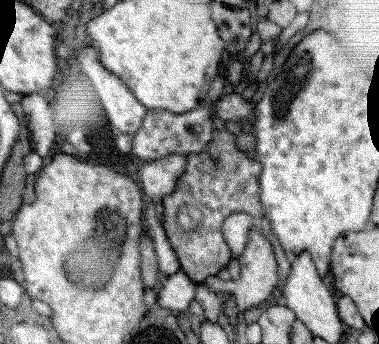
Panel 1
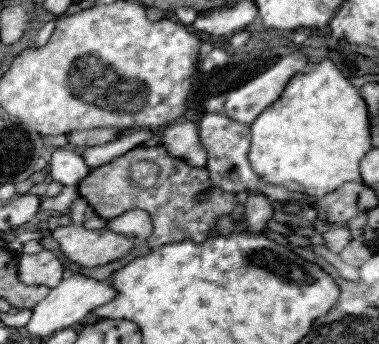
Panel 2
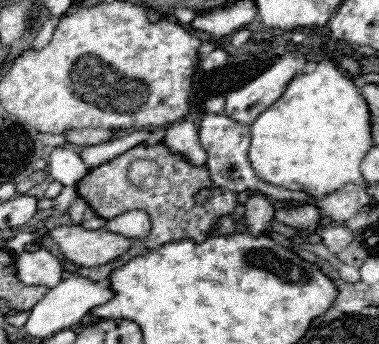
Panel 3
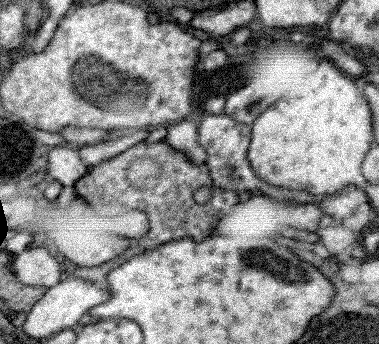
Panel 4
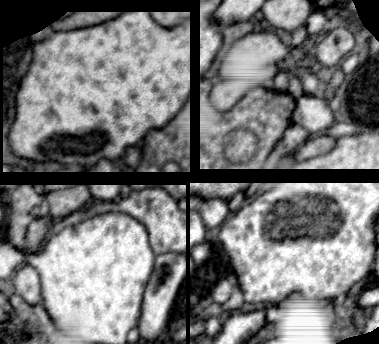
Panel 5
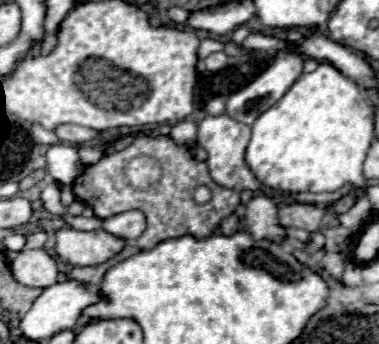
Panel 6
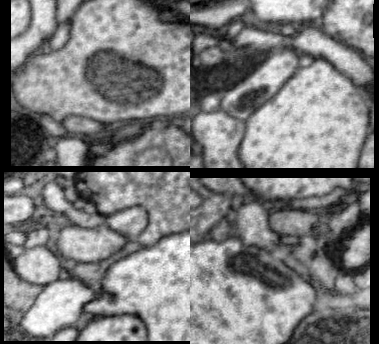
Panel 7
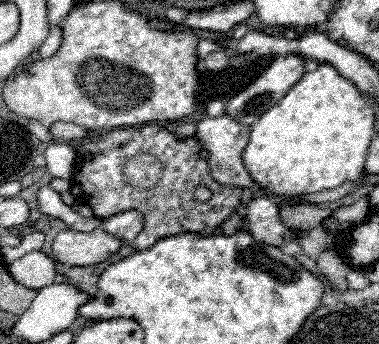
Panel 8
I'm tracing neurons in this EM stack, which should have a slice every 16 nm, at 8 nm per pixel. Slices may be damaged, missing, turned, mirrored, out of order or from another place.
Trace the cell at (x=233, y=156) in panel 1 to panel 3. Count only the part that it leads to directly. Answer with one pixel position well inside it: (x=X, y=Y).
(x=174, y=215)

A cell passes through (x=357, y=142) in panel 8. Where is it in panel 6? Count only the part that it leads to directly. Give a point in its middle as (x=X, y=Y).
(x=314, y=140)

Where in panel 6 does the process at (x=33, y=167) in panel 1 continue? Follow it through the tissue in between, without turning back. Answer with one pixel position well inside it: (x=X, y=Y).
(x=180, y=16)

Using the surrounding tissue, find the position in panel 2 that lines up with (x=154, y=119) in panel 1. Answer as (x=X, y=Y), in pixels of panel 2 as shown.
(x=240, y=133)

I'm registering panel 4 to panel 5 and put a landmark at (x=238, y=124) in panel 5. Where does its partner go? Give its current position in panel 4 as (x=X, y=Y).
(x=134, y=192)

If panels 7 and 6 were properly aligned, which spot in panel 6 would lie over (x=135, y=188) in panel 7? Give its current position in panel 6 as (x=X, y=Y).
(x=131, y=192)

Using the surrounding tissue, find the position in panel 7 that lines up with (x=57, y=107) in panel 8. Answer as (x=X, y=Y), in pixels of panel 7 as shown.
(x=67, y=100)

